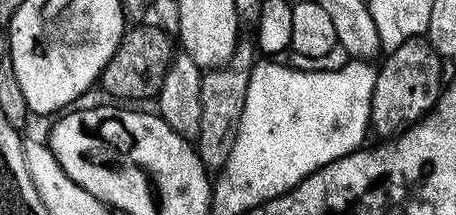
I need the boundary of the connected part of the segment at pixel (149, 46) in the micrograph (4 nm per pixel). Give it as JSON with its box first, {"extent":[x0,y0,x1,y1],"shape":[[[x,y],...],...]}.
{"extent":[100,24,176,100],"shape":[[[140,24],[134,28],[131,27],[125,37],[122,38],[120,47],[118,47],[113,60],[109,62],[107,68],[102,73],[100,79],[101,89],[104,88],[105,92],[122,100],[150,100],[157,99],[163,88],[165,76],[176,55],[176,48],[172,42],[173,37],[158,27],[150,26],[147,24]]]}

